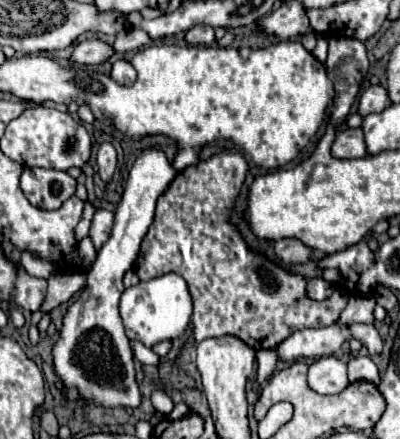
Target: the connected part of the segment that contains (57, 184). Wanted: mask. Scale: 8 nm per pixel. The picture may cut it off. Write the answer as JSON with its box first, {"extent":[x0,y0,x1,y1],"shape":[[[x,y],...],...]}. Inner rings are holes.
{"extent":[20,168,76,210],"shape":[[[26,168],[20,178],[20,188],[32,206],[58,210],[74,194],[76,180],[60,170]]]}

